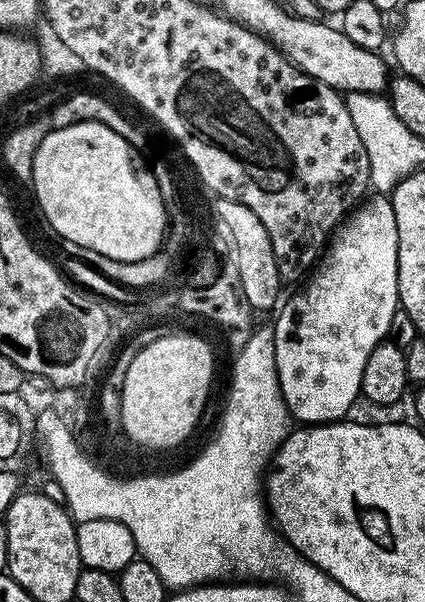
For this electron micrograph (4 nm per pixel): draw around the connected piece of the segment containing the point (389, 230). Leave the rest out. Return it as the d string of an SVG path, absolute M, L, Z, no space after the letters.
M369 195L346 222L337 227L307 280L308 285L301 292L294 293L289 300L287 297L279 305L274 327L276 369L288 411L301 425L311 426L340 422L347 417L350 404L361 396L360 383L362 370L366 370L366 358L370 358L370 350L387 337L390 318L394 318L400 308L398 230L394 222L394 206L387 195Z

